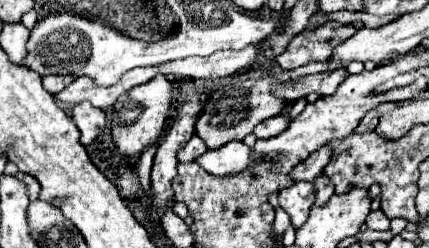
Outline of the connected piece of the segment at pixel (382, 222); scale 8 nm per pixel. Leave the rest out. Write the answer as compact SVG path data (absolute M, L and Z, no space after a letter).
M379 209L371 211L365 221L365 224L369 229L375 231L385 231L390 229L390 220Z

